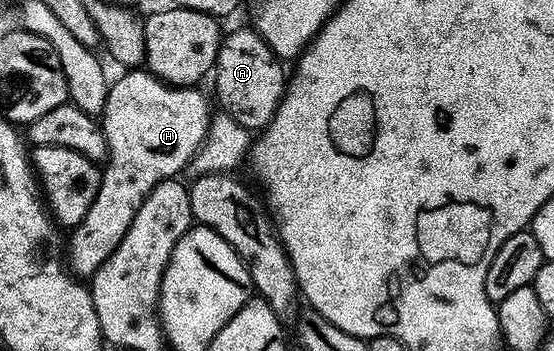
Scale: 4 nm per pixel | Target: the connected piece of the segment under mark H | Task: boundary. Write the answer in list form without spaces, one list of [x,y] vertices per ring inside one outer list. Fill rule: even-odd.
[[[132,67],[121,73],[124,74],[108,86],[108,98],[102,114],[108,156],[100,175],[98,195],[94,195],[90,211],[86,211],[78,224],[71,226],[69,233],[72,234],[66,237],[67,264],[71,272],[81,279],[91,279],[99,273],[106,259],[110,259],[110,255],[120,248],[126,231],[130,231],[130,223],[134,223],[134,215],[138,215],[150,191],[154,191],[158,183],[175,178],[189,168],[190,160],[204,143],[209,121],[214,116],[214,109],[208,106],[207,95],[199,93],[199,88],[168,85],[144,67]]]

